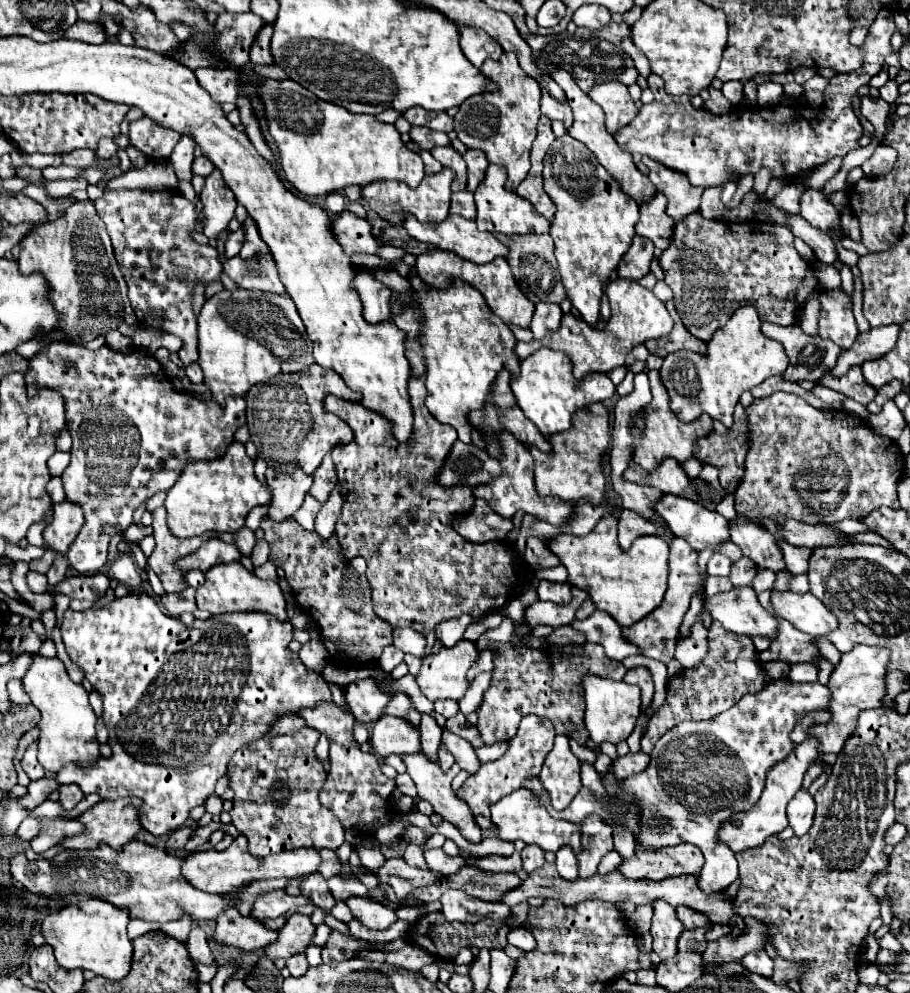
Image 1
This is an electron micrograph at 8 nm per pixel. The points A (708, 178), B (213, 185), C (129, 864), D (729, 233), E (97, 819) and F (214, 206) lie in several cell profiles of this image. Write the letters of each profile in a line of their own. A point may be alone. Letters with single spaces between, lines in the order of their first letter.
A
B F
C
D
E

